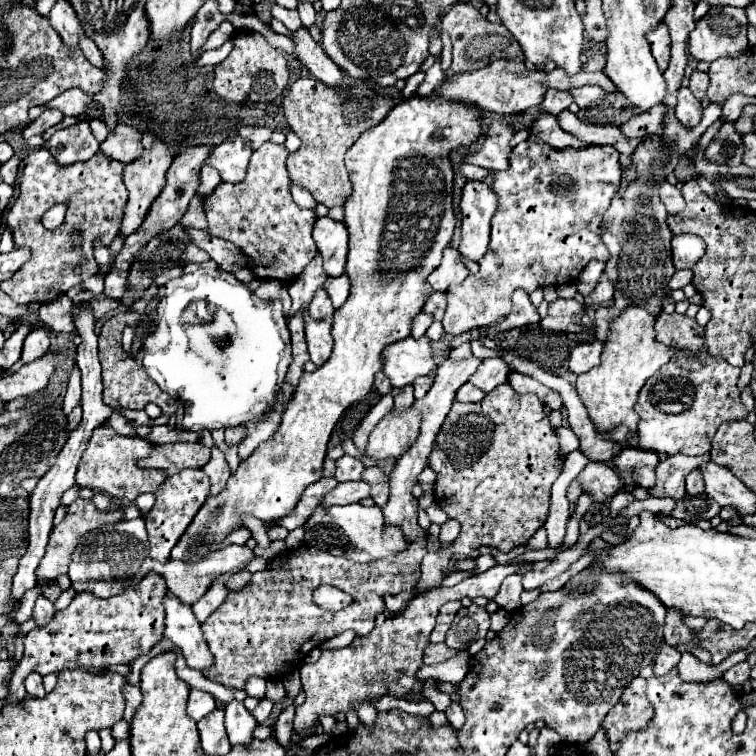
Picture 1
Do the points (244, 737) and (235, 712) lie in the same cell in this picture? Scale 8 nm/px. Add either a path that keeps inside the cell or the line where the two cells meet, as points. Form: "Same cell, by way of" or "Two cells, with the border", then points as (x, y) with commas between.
Same cell, by way of (233, 724)

